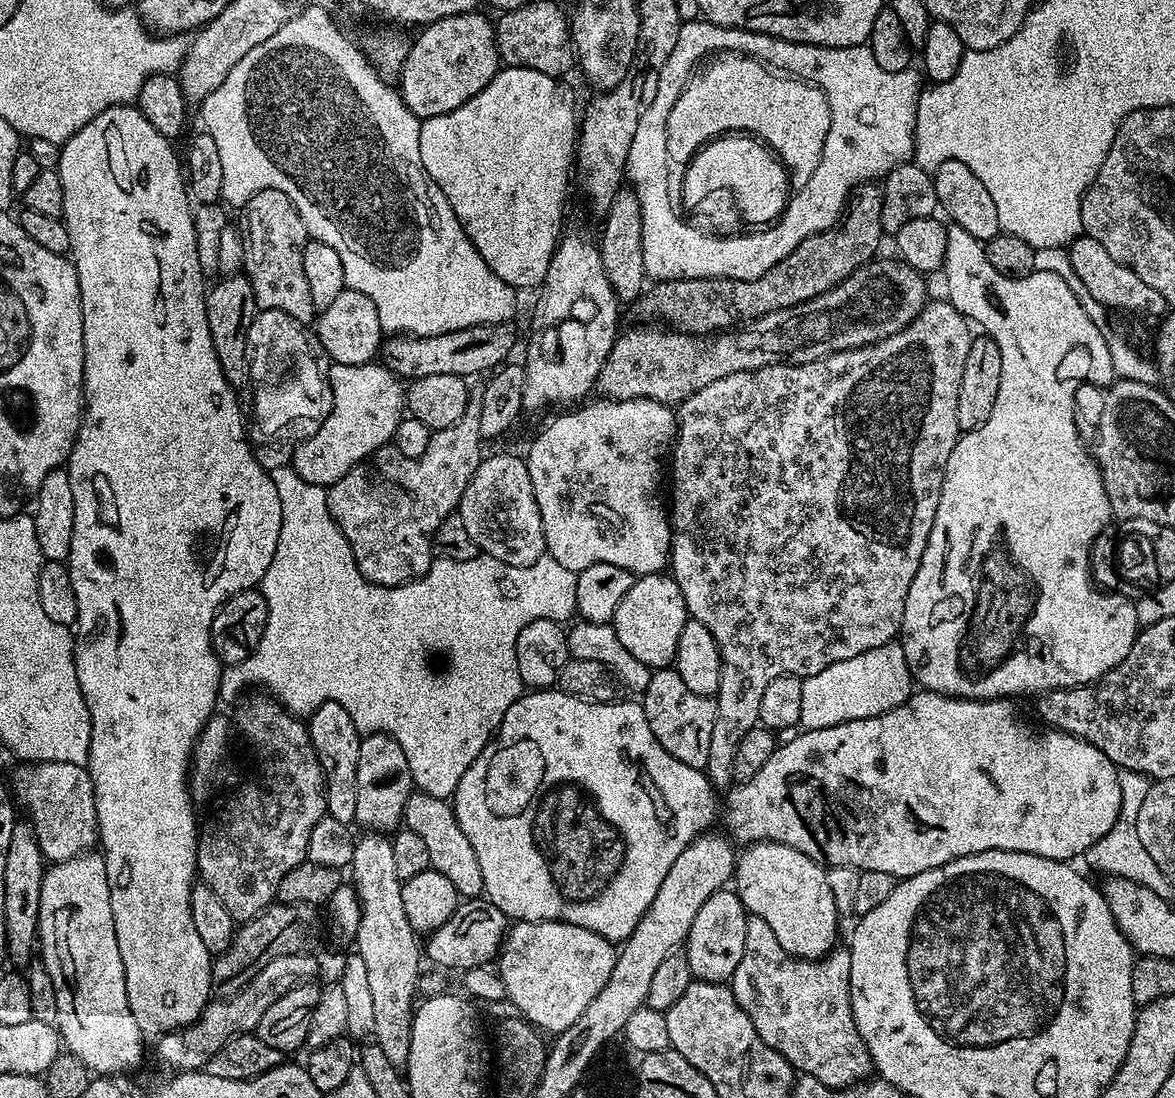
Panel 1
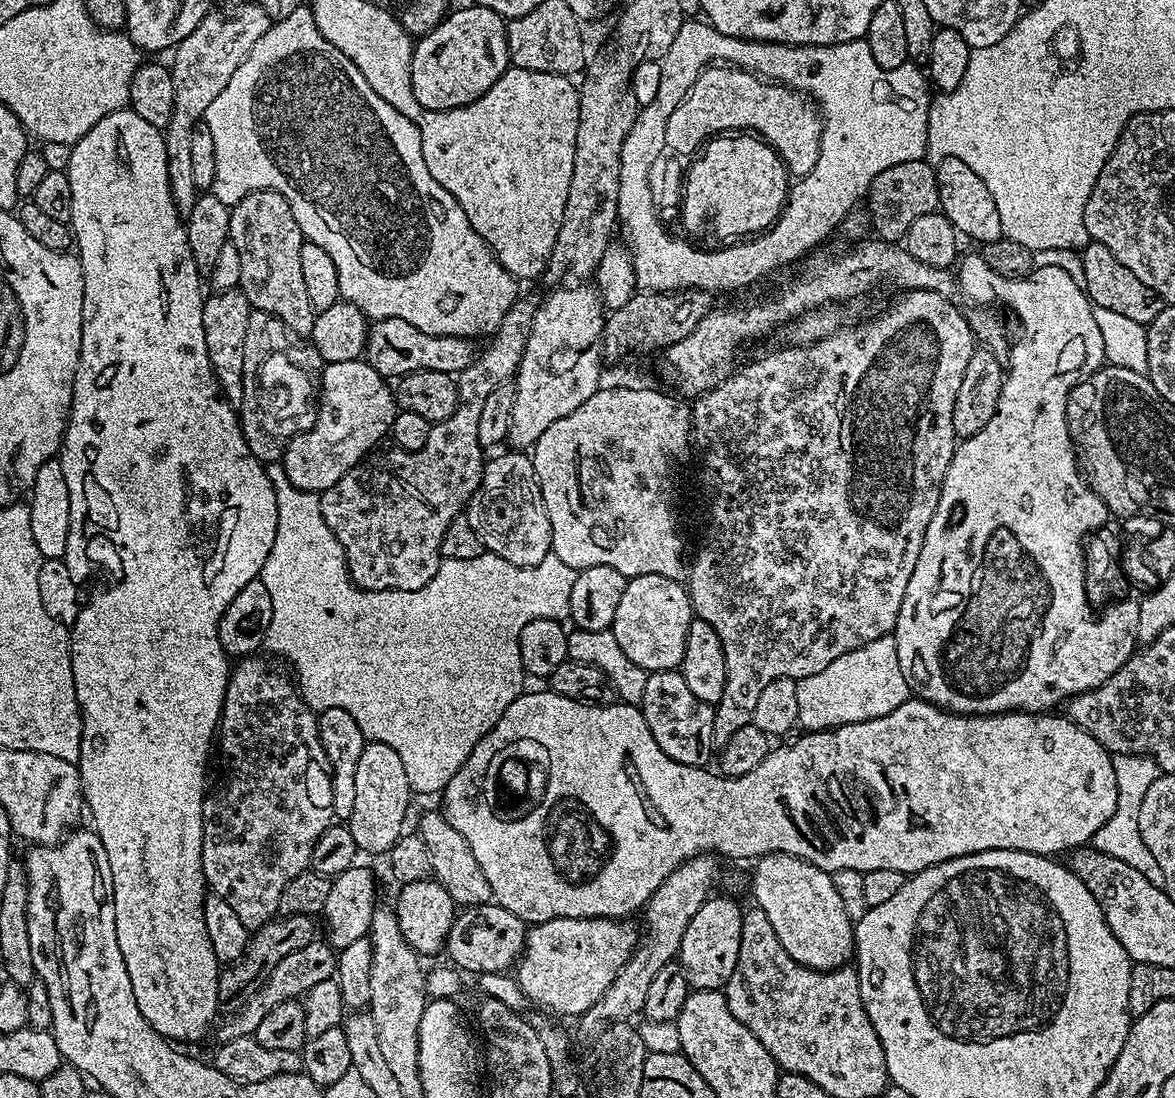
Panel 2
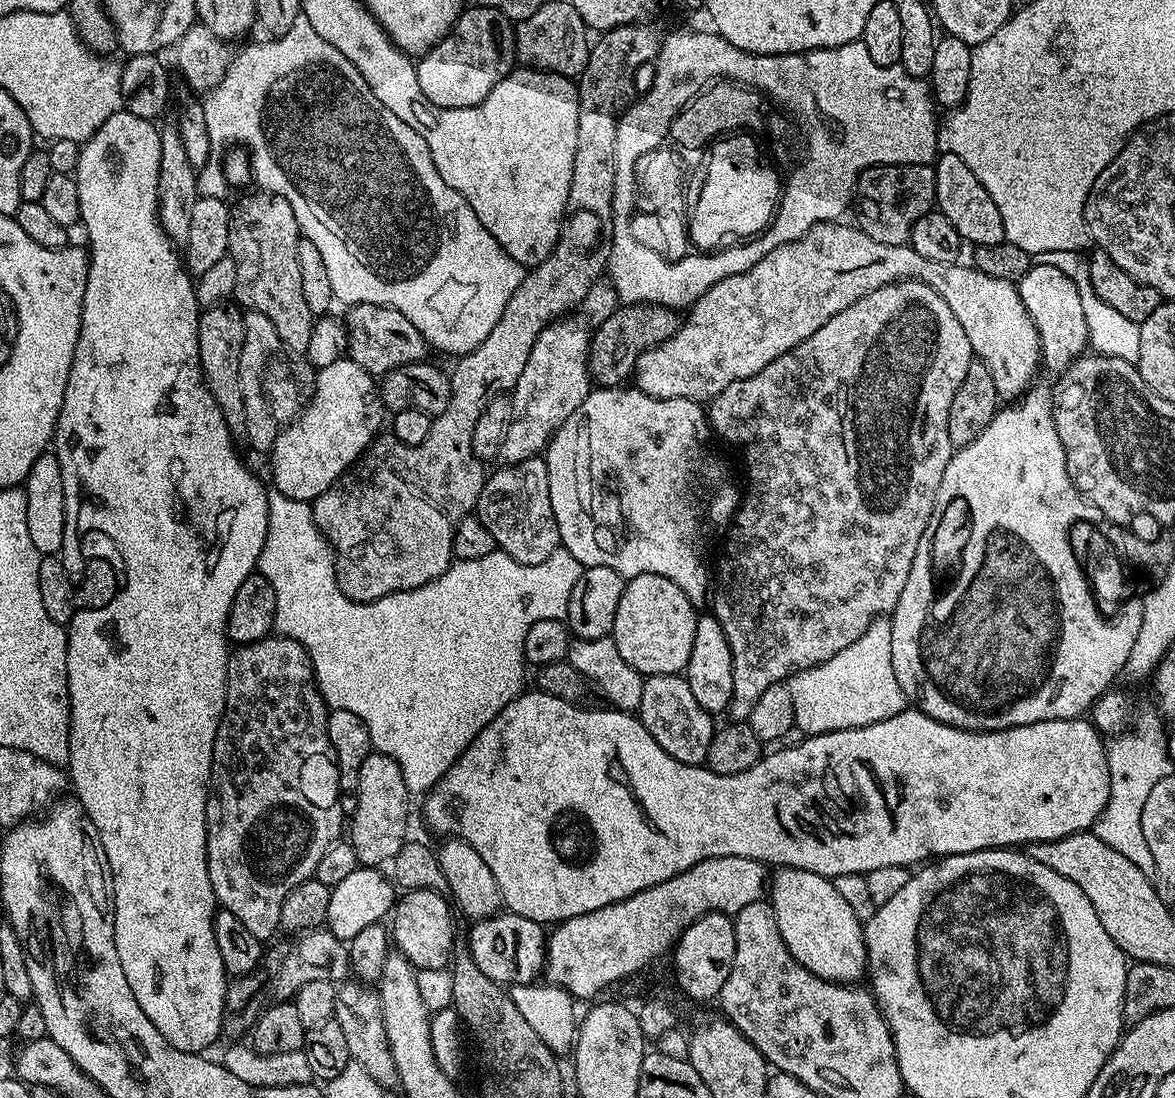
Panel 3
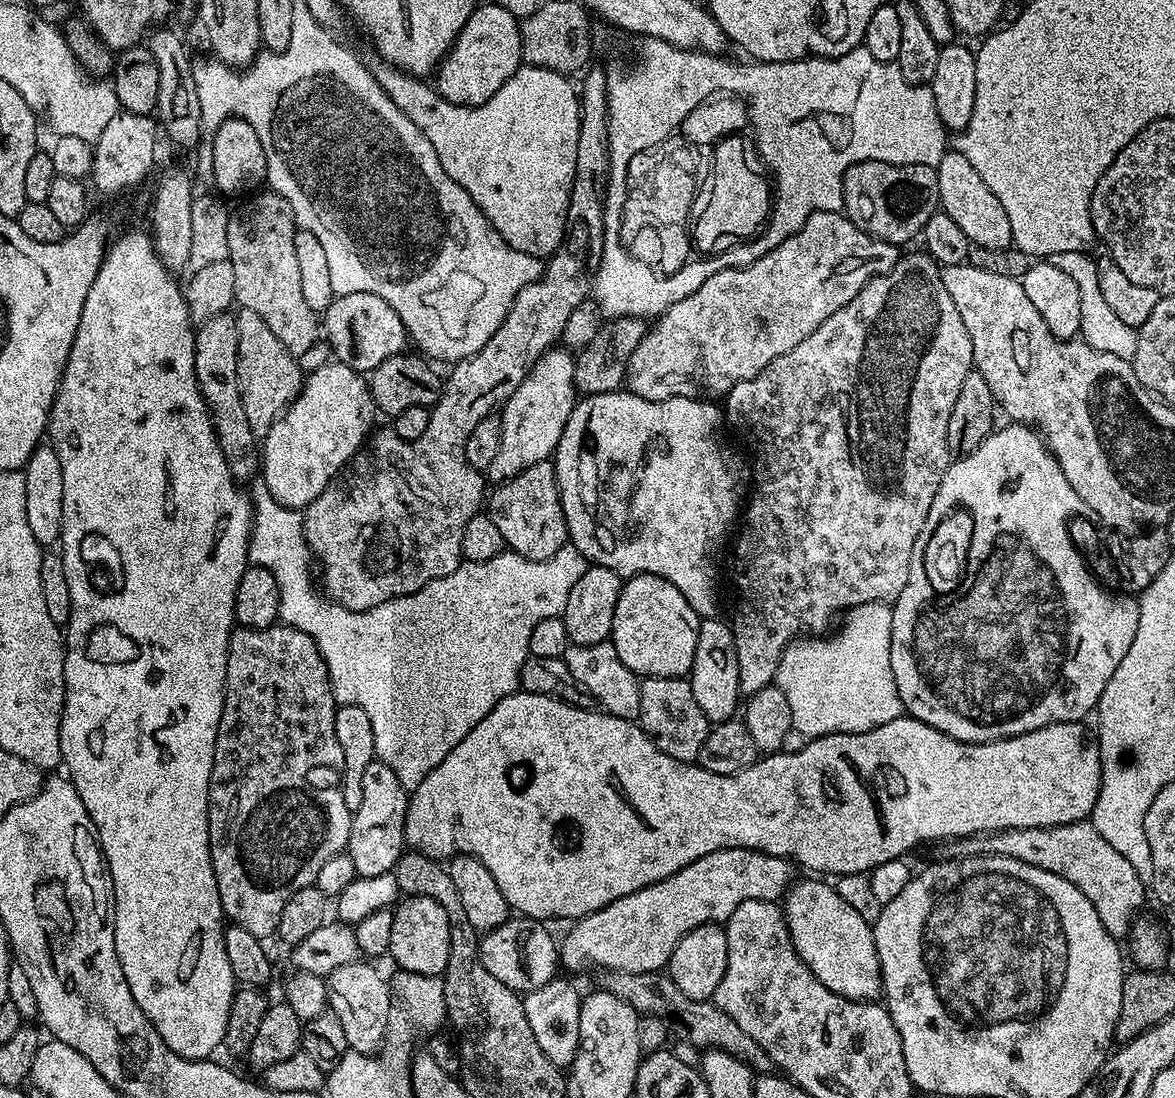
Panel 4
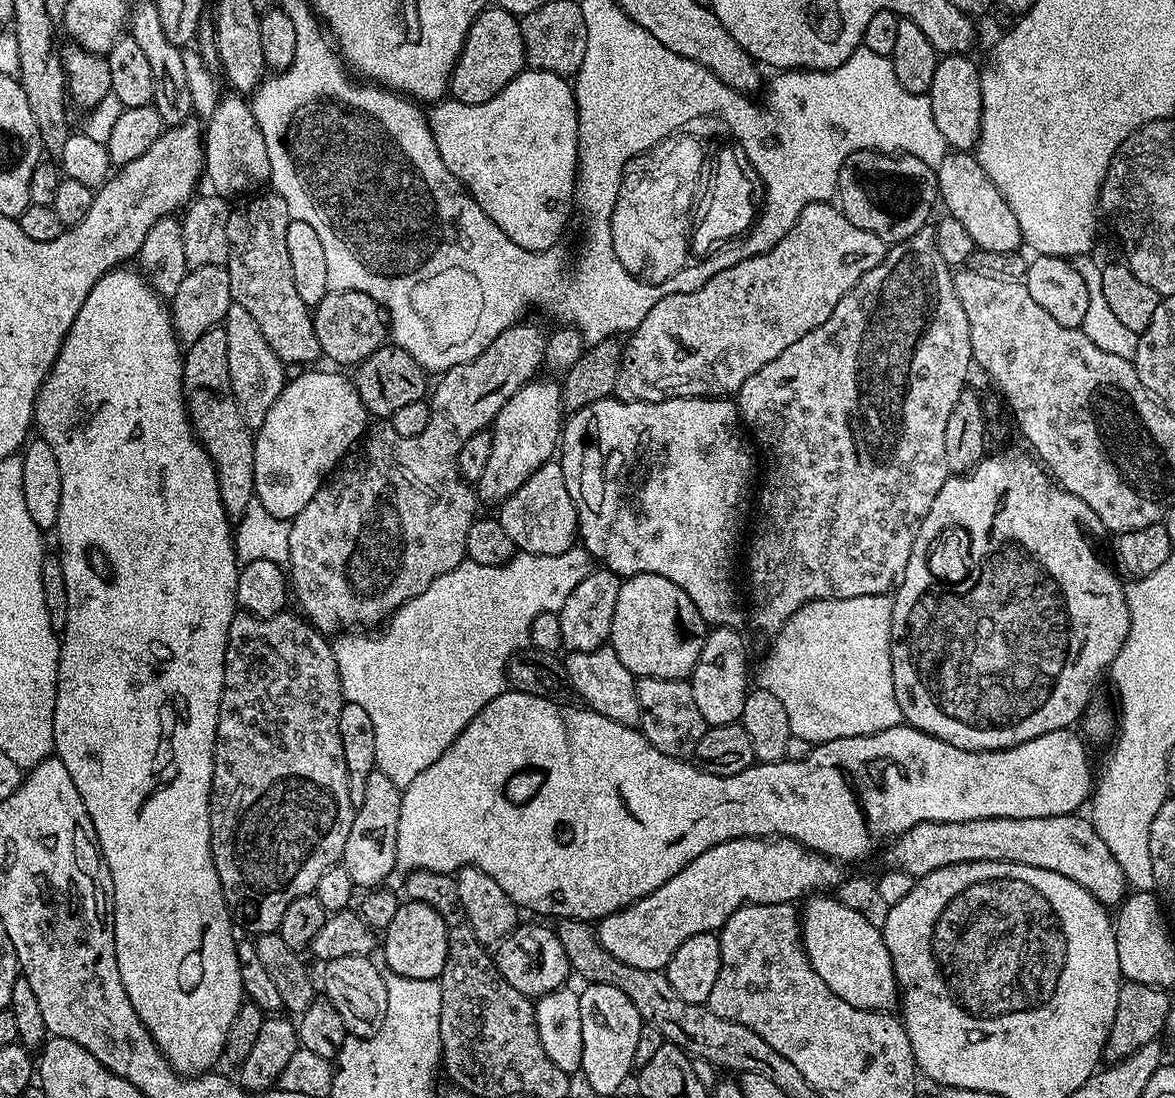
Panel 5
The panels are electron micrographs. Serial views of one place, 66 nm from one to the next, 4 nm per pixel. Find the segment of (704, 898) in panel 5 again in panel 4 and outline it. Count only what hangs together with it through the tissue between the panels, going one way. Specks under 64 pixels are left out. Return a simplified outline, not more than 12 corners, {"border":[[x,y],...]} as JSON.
{"border":[[706,854],[582,916],[572,972],[659,972],[703,924],[779,901],[783,856]]}

